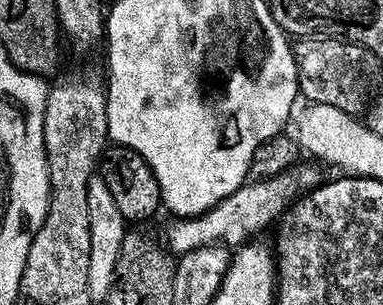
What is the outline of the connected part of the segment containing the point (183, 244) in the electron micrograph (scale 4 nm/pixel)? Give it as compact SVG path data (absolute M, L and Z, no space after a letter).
M302 166L290 168L269 179L261 179L260 182L248 181L239 186L237 192L225 196L225 200L221 200L216 206L195 218L176 217L171 220L175 222L167 226L166 249L172 255L180 256L202 246L222 244L227 248L238 248L252 241L258 235L255 233L263 229L270 218L278 219L297 196L320 185L318 168Z

